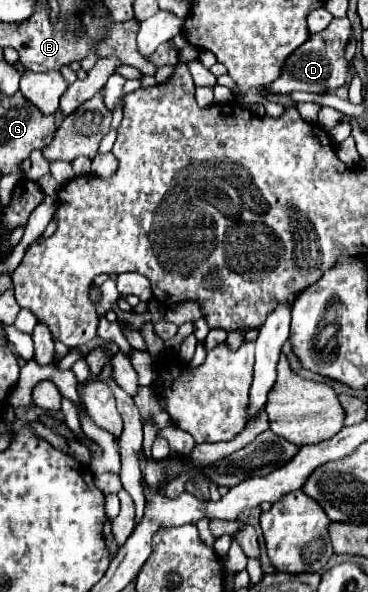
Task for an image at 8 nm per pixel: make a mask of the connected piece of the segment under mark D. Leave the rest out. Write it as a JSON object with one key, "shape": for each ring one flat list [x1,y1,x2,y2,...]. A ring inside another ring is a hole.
{"shape":[[333,18,333,22,319,34,311,34,309,40,299,46,285,62,281,76,269,86,269,92,273,94,289,94,295,90,303,90,303,92,327,92,327,90,335,90,347,84,347,80,351,78,349,74,349,62,345,58,345,46,351,38,351,26,347,18]]}

